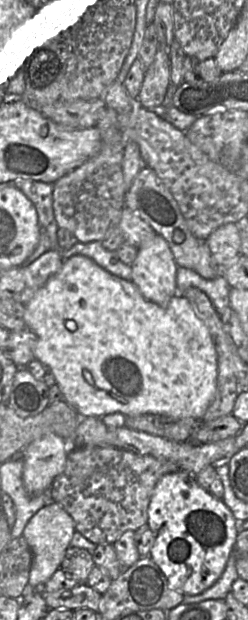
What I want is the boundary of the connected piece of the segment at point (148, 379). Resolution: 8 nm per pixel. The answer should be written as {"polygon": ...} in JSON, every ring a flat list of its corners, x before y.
{"polygon":[[72,255,64,259,60,270,49,278,25,304,24,321,26,328,36,335,34,359,51,369,64,395,64,400,75,408,81,417,100,418,107,414,120,412,125,416,155,414,176,419,202,419,215,396,218,377,217,347,208,327,198,318,189,300,183,296,173,296,166,305,156,304,145,299,130,280,111,274,86,256]]}

